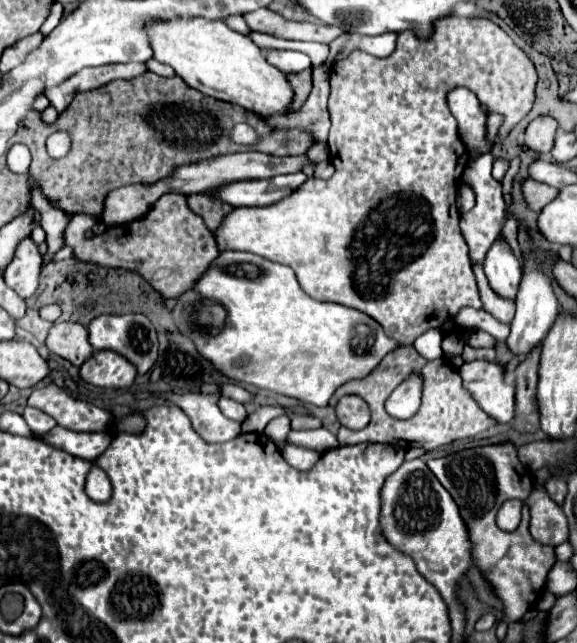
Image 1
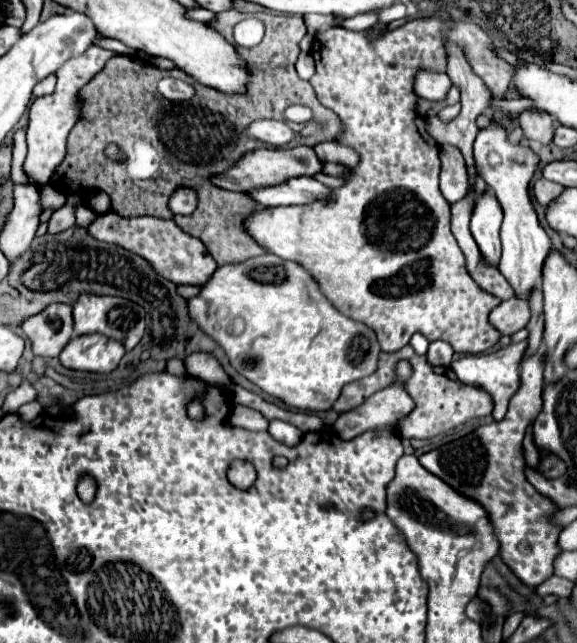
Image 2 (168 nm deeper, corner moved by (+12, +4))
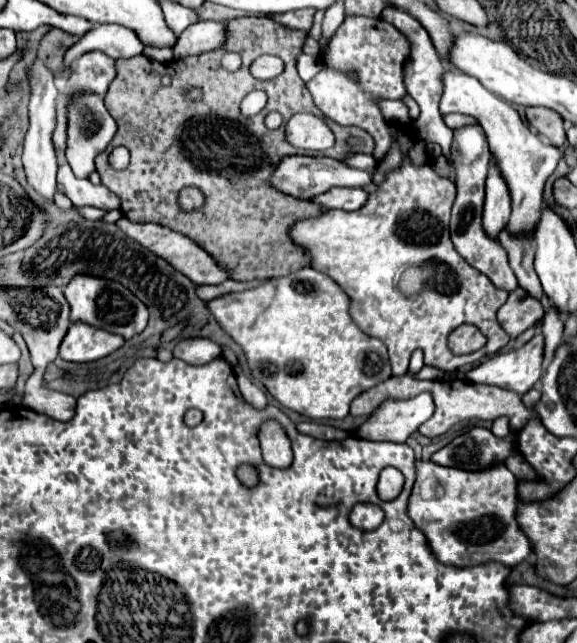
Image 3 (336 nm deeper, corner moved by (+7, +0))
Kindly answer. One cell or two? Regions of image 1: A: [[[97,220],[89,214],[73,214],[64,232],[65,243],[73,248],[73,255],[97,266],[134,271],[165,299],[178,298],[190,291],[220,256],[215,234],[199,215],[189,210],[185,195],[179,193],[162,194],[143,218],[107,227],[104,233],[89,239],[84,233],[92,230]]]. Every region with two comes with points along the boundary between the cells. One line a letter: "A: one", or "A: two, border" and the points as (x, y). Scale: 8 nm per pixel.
A: one

